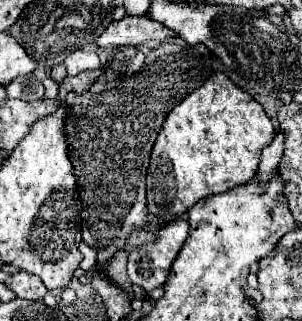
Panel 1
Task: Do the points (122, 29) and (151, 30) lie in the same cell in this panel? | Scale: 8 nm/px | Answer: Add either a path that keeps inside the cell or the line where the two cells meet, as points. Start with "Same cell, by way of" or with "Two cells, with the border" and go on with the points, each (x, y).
Same cell, by way of (132, 35)

